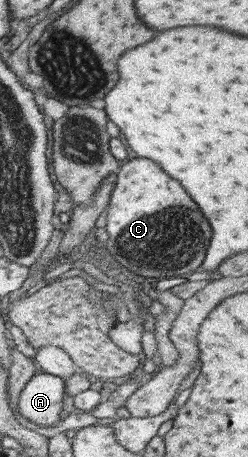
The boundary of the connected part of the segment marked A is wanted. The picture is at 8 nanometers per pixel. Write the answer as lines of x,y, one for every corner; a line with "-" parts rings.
37,371
18,395
17,412
30,423
50,427
62,420
64,381

